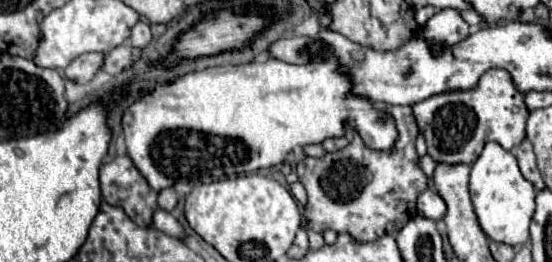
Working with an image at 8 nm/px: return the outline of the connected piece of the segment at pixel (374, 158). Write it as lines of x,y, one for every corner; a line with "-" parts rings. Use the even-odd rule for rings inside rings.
387,107
383,113
395,119
399,133
393,149
369,149
359,133
353,133
347,147
319,159
307,155
297,163
299,181
307,191
305,221
315,233
333,229
335,233
349,233
357,243
367,243
383,235
397,235
417,215
417,197
429,187
415,151
419,127
411,107

